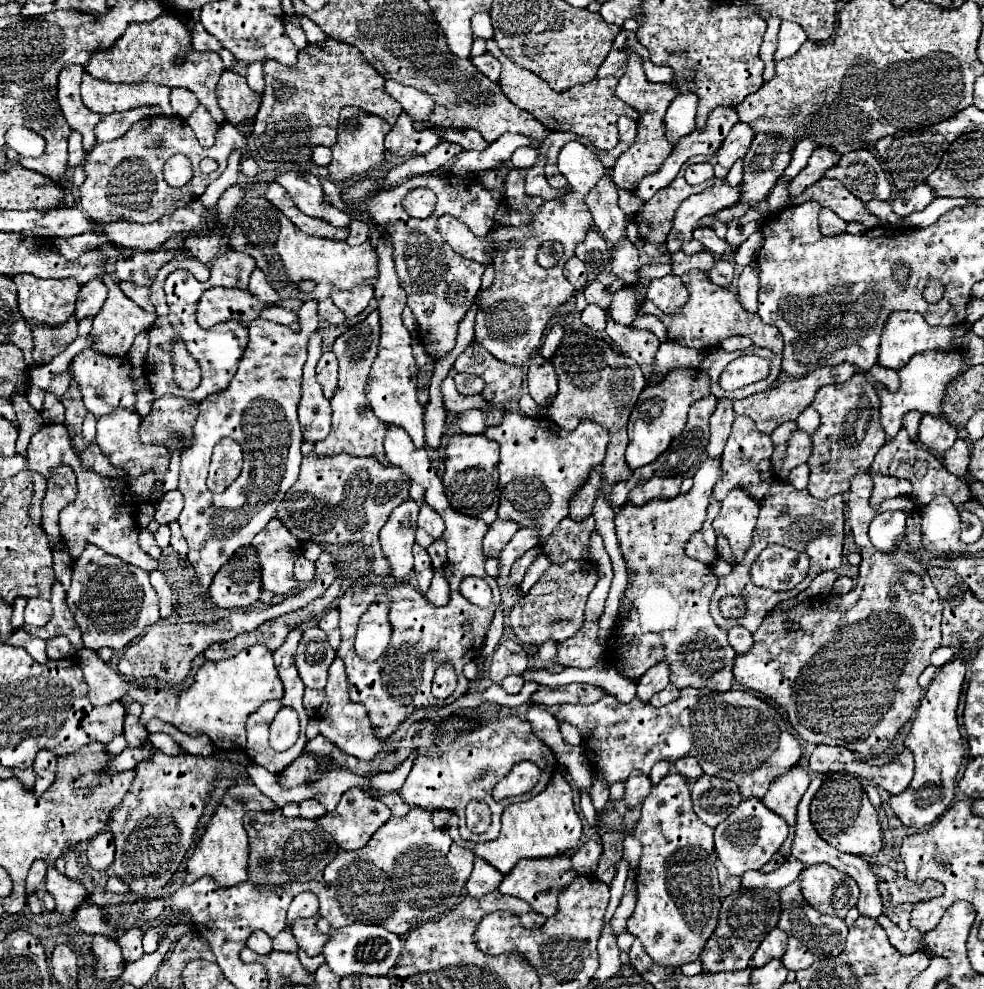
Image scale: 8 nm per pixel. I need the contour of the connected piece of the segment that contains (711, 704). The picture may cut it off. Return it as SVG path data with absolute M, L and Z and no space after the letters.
M684 688L680 690L680 698L676 702L670 702L662 708L654 708L652 704L642 704L638 698L634 698L630 704L620 704L614 696L606 694L590 706L562 704L558 708L556 718L574 724L580 730L590 764L604 774L604 780L608 784L624 782L632 770L642 770L648 776L652 766L660 760L670 760L670 764L674 764L676 758L694 756L700 762L704 774L732 780L740 788L742 798L762 800L770 784L790 768L798 766L802 758L802 748L798 740L786 730L786 720L782 718L782 714L774 710L770 704L766 704L764 700L750 696L750 692L742 692L742 690L728 690L724 694L718 694L712 690Z

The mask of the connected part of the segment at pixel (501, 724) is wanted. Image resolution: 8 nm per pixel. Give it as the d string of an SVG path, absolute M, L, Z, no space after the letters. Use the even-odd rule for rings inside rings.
M518 716L510 718L500 718L500 720L482 720L480 728L476 730L466 730L466 720L464 718L446 718L440 724L424 724L424 728L418 732L414 738L414 754L418 754L414 768L410 776L406 778L400 796L410 804L426 810L450 810L460 818L460 834L464 840L470 842L488 842L498 838L500 834L500 816L504 806L520 800L528 800L534 796L532 792L514 796L514 798L504 798L504 800L494 800L492 790L502 780L516 762L522 760L532 760L534 764L540 766L542 774L536 784L536 794L542 792L550 780L550 776L556 772L558 762L552 750L540 742L534 732L530 722L522 722ZM470 800L484 800L490 810L492 810L492 824L484 834L474 834L466 828L464 820L464 808Z

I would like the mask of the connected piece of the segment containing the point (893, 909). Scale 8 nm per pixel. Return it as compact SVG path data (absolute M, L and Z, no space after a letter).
M870 864L878 878L878 892L884 902L884 916L892 918L902 930L910 928L910 912L918 900L930 900L944 894L942 883L925 880L924 884L912 884L902 872L894 872L888 866Z

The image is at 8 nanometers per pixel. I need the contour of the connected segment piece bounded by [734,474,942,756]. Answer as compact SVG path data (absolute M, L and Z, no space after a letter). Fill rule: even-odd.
M870 474L854 476L848 492L848 518L861 555L860 582L856 588L846 596L818 596L816 600L794 604L784 612L780 608L768 612L754 634L752 650L748 654L740 654L734 662L736 682L782 706L794 730L806 742L816 746L846 746L848 750L864 756L882 754L892 744L896 732L914 716L922 698L918 676L930 664L930 654L940 646L942 638L942 604L938 604L938 594L926 592L928 586L924 586L920 594L910 594L900 580L892 580L892 554L884 554L872 546L868 538L870 522L876 514L896 508L890 498L874 510L870 506L870 496ZM788 620L796 620L800 630L786 632L784 624Z

